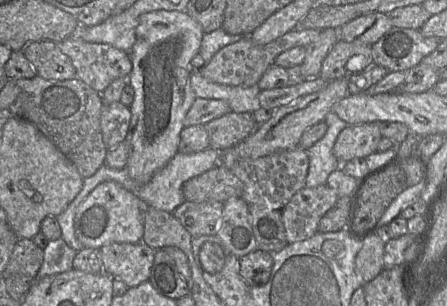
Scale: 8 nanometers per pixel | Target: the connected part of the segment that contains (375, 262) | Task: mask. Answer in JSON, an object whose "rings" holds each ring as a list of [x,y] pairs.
{"rings":[[[376,233],[363,240],[355,257],[355,268],[365,283],[373,280],[384,269],[384,247],[385,243]]]}

